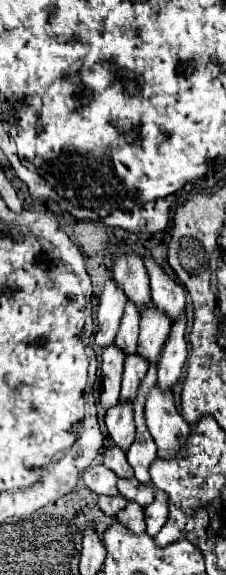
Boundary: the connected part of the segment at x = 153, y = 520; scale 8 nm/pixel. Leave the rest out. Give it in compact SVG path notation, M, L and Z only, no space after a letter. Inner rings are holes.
M156 490L156 496L154 496L154 502L150 506L144 508L146 512L146 530L150 536L158 534L160 528L166 524L166 518L168 518L168 496L162 492L162 490Z

